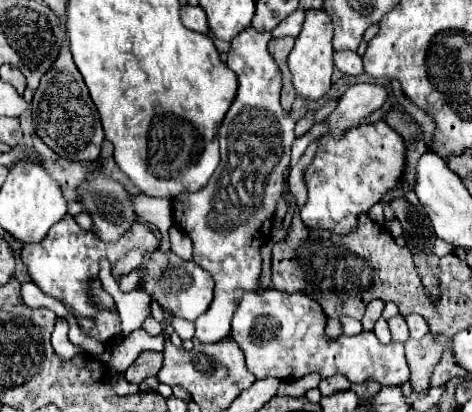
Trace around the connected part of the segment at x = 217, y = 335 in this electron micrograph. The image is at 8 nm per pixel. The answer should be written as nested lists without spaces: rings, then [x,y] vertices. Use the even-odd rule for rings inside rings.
[[[252,27],[244,29],[236,39],[232,39],[232,47],[228,51],[228,67],[238,75],[238,95],[226,113],[222,127],[220,127],[220,165],[212,173],[210,181],[204,189],[196,193],[182,193],[172,201],[174,205],[174,223],[180,227],[194,243],[194,263],[198,263],[202,269],[206,269],[214,277],[214,301],[206,313],[202,313],[196,319],[196,337],[200,343],[218,343],[230,337],[230,321],[236,313],[238,301],[244,293],[262,293],[260,273],[262,273],[262,255],[260,249],[264,243],[270,241],[270,231],[274,227],[274,209],[276,201],[282,197],[282,171],[290,163],[290,147],[294,143],[294,119],[290,113],[286,113],[280,105],[280,89],[282,89],[282,75],[268,53],[266,45],[272,39],[270,31],[256,31]],[[228,137],[232,137],[232,151],[238,151],[232,155],[232,165],[228,163]],[[246,173],[246,205],[230,205],[232,193],[236,183],[236,175]]]

